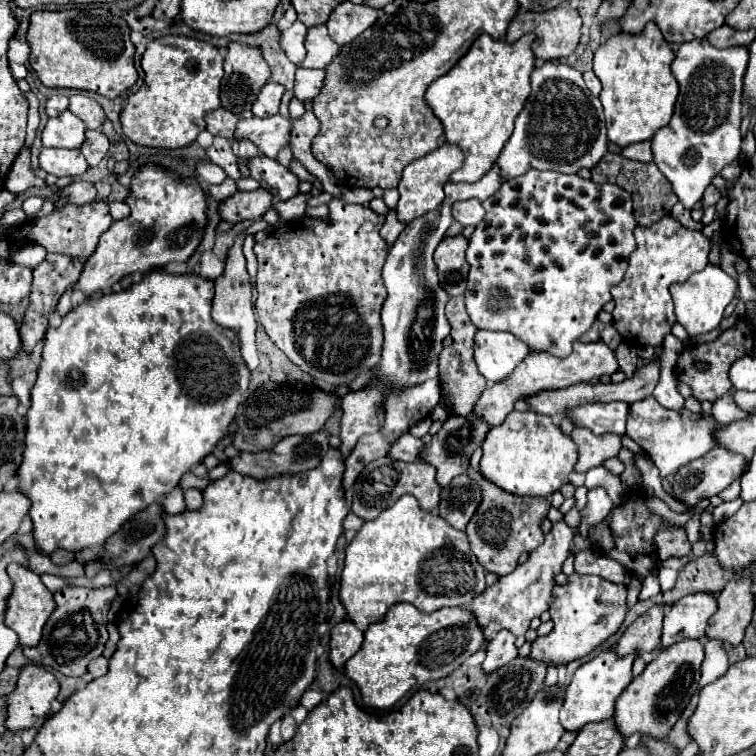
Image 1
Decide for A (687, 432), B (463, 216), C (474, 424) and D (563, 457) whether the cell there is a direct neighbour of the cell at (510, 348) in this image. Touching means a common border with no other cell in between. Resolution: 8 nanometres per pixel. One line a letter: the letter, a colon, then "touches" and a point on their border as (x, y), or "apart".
A: apart
B: apart
C: apart
D: apart

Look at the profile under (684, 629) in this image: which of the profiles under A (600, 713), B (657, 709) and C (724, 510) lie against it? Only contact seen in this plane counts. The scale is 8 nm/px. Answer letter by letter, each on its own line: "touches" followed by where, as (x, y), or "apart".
A: apart
B: touches (678, 641)
C: apart

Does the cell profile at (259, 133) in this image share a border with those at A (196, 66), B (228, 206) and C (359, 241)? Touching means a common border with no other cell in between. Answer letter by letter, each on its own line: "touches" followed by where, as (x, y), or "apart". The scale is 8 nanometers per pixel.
A: apart
B: apart
C: touches (290, 133)

